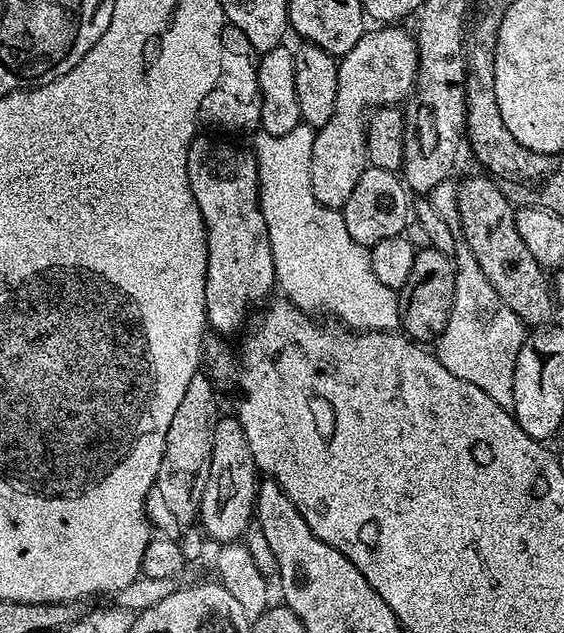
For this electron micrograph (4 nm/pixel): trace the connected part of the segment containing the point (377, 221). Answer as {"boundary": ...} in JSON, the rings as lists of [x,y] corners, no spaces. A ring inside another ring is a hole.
{"boundary":[[[367,167],[340,212],[348,235],[352,235],[358,245],[369,247],[380,243],[380,239],[401,237],[407,232],[406,220],[412,217],[412,197],[398,173]]]}

